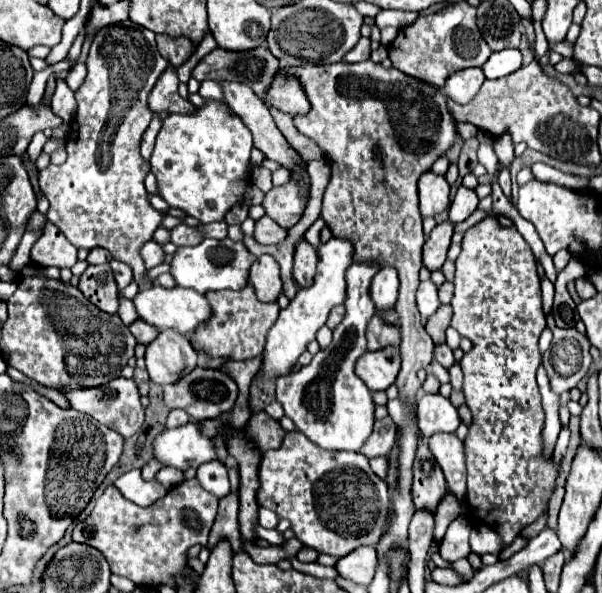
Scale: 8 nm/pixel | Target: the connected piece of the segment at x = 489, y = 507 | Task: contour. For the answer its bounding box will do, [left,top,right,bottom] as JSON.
[451,215,557,545]

